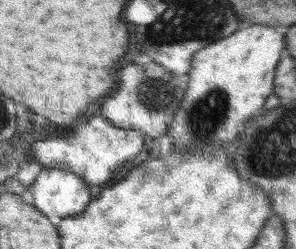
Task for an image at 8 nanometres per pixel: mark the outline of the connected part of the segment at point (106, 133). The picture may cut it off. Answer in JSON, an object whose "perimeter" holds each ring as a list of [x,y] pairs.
{"perimeter":[[[93,116],[87,123],[74,126],[73,132],[67,136],[47,137],[29,146],[29,152],[42,168],[70,170],[80,176],[89,185],[100,185],[113,178],[115,170],[126,160],[131,160],[145,144],[145,135],[135,128],[122,128],[114,126],[109,119],[102,116]]]}

